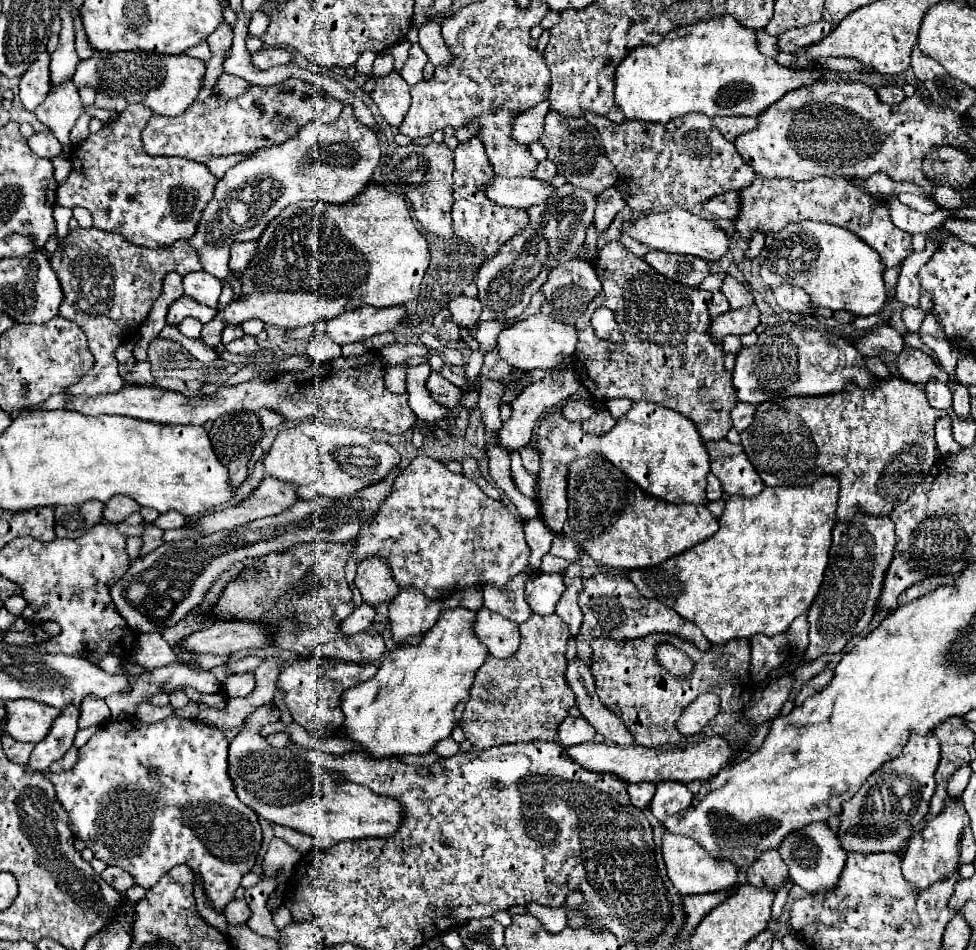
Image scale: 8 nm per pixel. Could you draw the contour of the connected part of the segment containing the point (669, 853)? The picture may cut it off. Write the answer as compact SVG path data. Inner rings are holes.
M664 832L664 836L662 836L662 858L664 858L670 882L684 896L686 894L704 894L704 892L728 890L728 888L734 888L738 884L738 868L734 864L730 864L730 862L714 860L692 838Z

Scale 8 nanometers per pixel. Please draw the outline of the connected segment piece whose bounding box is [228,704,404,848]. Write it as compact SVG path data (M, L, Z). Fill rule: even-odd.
M266 704L256 708L252 714L244 718L242 732L230 742L230 756L228 756L228 774L234 782L234 790L238 798L250 806L258 816L266 818L268 822L284 824L294 830L300 830L304 834L310 834L314 840L318 840L320 848L330 848L344 840L362 840L362 838L386 838L398 832L398 828L404 824L404 808L400 802L396 802L390 796L382 796L372 792L366 786L350 784L350 782L338 782L330 774L324 774L322 766L316 766L300 756L296 756L290 750L278 750L272 748L266 738L260 734L260 728L272 724L280 719L281 711L274 704Z

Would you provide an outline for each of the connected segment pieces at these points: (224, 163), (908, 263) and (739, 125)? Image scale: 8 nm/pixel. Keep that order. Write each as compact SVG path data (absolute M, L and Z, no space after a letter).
M238 154L238 156L210 156L210 160L206 162L206 166L210 168L210 172L216 178L222 178L226 170L230 170L232 166L236 166L244 158L248 158L248 154Z
M928 242L924 252L912 252L902 262L902 270L900 270L900 278L898 278L898 286L896 286L896 300L898 302L918 306L918 296L920 296L918 270L922 268L922 264L926 264L932 258L934 250L936 250L934 242Z
M731 116L731 117L715 117L714 124L716 128L722 132L722 136L726 136L726 140L734 140L736 136L754 130L756 128L756 120L752 117Z

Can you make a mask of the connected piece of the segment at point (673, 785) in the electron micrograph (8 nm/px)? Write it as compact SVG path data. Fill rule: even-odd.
M660 782L650 802L652 814L662 822L668 816L680 814L692 802L692 792L682 782Z

